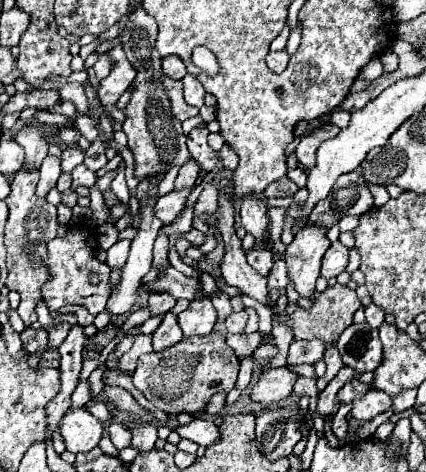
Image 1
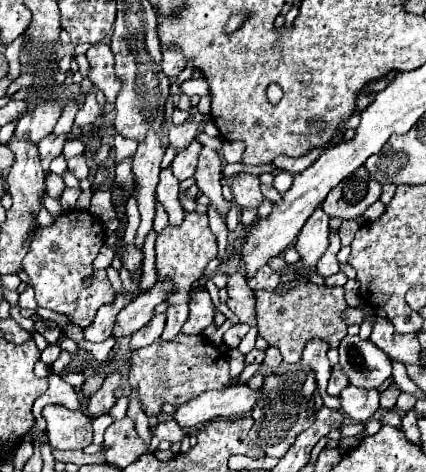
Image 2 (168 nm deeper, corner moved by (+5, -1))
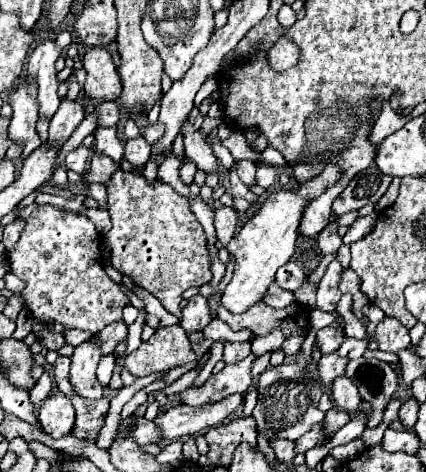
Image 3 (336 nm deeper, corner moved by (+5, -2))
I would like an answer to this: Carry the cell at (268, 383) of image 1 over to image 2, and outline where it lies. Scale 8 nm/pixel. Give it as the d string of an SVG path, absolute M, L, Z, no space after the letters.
M246 384L226 388L226 390L212 390L200 394L192 402L182 404L176 408L174 420L182 428L192 428L198 424L212 422L222 416L236 416L250 412L260 396L260 390L250 390Z

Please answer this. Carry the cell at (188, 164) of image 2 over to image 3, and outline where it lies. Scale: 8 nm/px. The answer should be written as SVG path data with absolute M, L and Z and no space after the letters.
M184 161L182 167L180 167L180 179L186 185L192 185L194 183L194 175L196 175L196 165L192 161Z

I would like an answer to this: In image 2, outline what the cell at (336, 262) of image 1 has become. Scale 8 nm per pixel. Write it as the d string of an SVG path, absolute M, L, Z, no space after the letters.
M332 232L328 238L330 238L330 246L326 248L324 256L322 256L320 262L316 264L316 272L318 272L322 278L328 278L328 276L340 272L338 260L336 260L336 254L338 254L338 250L340 250L340 236L338 236L338 232Z

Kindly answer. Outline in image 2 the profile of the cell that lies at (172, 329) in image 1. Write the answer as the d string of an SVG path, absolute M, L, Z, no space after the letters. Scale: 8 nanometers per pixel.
M184 212L184 220L180 226L166 226L158 238L156 238L156 276L158 280L172 280L174 290L172 296L168 296L168 310L166 310L166 328L162 332L162 340L172 340L182 324L188 318L188 302L190 302L190 290L196 280L204 276L204 270L212 258L216 258L216 236L212 234L208 226L208 216L198 212Z

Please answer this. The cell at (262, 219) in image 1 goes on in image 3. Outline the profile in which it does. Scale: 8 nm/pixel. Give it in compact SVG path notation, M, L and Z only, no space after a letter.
M238 161L236 163L236 171L238 171L238 177L242 179L242 183L246 187L254 187L256 185L256 163L252 161Z

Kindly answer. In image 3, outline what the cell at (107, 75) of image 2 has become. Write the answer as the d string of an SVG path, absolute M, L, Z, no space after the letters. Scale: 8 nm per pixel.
M104 47L89 48L83 57L86 71L84 93L98 101L116 101L120 95L120 77L112 53Z

